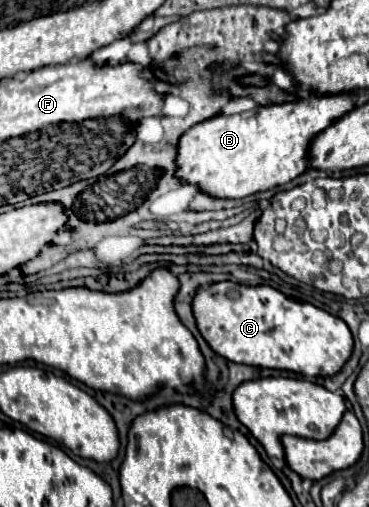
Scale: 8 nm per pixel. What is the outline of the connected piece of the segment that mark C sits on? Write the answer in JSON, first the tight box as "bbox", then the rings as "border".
{"bbox":[193,281,353,377],"border":[[[231,281],[213,283],[209,289],[197,291],[193,299],[193,313],[197,319],[197,327],[203,339],[209,343],[209,347],[225,359],[231,359],[233,363],[245,363],[267,369],[285,369],[301,373],[305,377],[329,377],[339,373],[353,353],[353,335],[343,319],[313,307],[311,303],[293,301],[281,291],[267,285],[245,287]]]}

